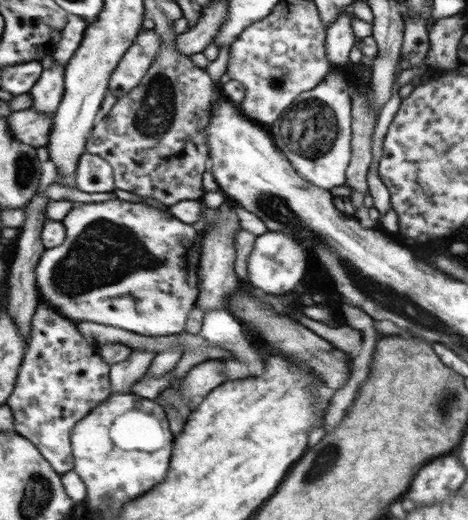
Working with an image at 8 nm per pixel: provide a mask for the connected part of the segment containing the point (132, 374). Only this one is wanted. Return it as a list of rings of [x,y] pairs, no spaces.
[[[133,349],[125,361],[110,364],[112,393],[131,393],[131,387],[146,375],[155,355],[149,349]]]

